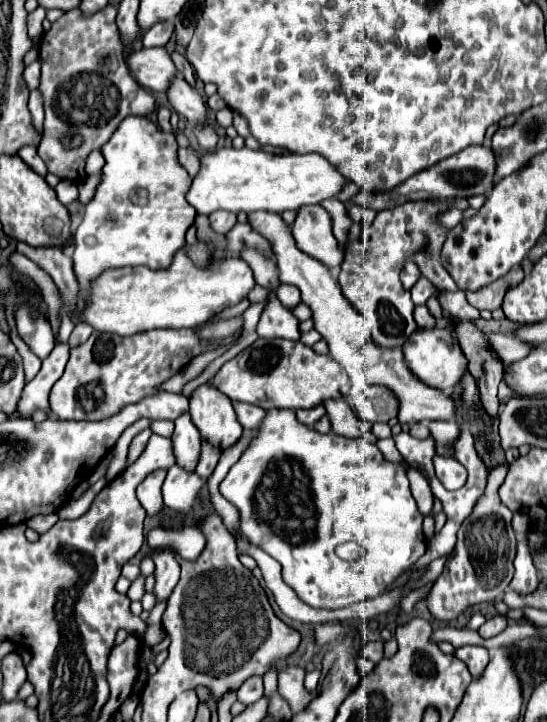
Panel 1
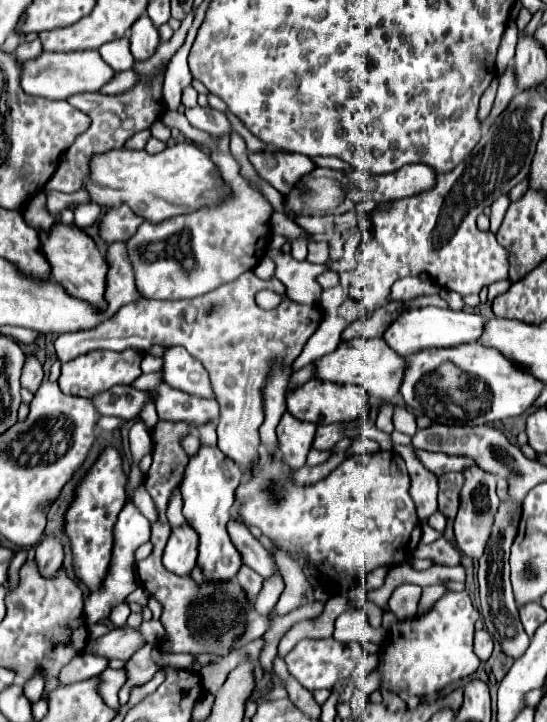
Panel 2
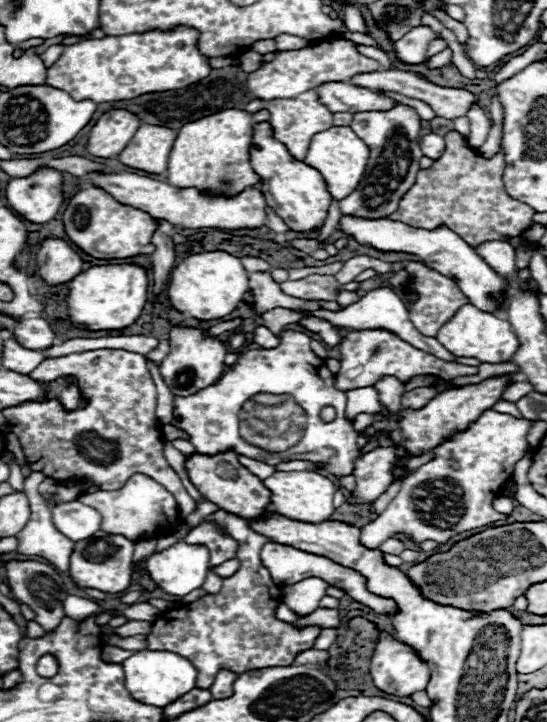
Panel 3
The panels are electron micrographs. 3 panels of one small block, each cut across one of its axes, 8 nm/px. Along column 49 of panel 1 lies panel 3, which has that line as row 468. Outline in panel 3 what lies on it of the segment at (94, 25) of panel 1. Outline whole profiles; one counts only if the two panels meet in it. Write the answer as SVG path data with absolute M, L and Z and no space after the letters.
M90 350L90 352L68 354L62 358L46 358L28 376L38 380L38 384L50 384L58 378L74 376L78 380L78 388L80 388L82 396L86 396L86 400L90 400L90 404L86 404L84 408L72 410L72 412L66 412L60 404L60 400L24 402L24 404L2 410L6 422L10 426L18 426L18 430L12 430L12 432L18 436L18 440L22 444L30 470L44 472L48 478L54 478L60 482L92 478L94 482L98 482L102 486L102 490L118 490L118 488L122 488L124 480L128 480L136 472L142 472L142 474L148 474L154 480L158 480L168 492L174 492L182 518L196 510L196 502L188 496L178 474L168 466L168 462L162 454L164 438L160 432L160 424L154 416L156 386L150 378L150 372L146 368L146 358L142 354L126 352L126 350Z

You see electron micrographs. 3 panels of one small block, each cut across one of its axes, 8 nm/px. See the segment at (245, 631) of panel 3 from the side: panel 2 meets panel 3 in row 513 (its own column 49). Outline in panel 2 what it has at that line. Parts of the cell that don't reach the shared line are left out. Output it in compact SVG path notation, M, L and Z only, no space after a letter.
M40 192L40 194L36 194L30 202L28 202L28 206L24 208L24 220L30 224L30 226L34 226L36 230L48 230L50 226L52 226L52 216L46 212L46 208L44 208L44 202L46 202L46 194L44 192Z

